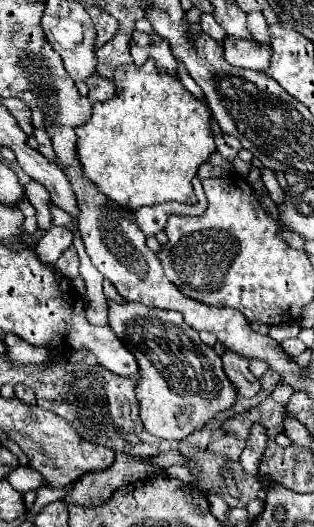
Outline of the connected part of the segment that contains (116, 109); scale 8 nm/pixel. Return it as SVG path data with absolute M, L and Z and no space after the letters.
M152 59L142 67L126 63L114 74L116 92L112 99L94 103L90 119L76 127L78 135L78 157L84 169L84 175L114 203L122 207L136 209L140 205L154 205L164 201L178 203L198 203L192 191L192 179L198 173L198 167L208 161L216 151L212 135L212 113L204 101L196 99L178 77L160 71Z

